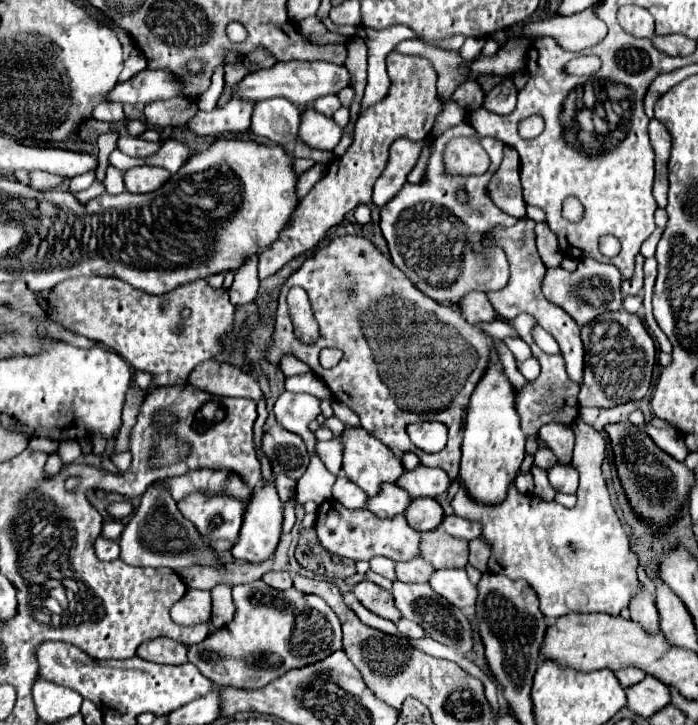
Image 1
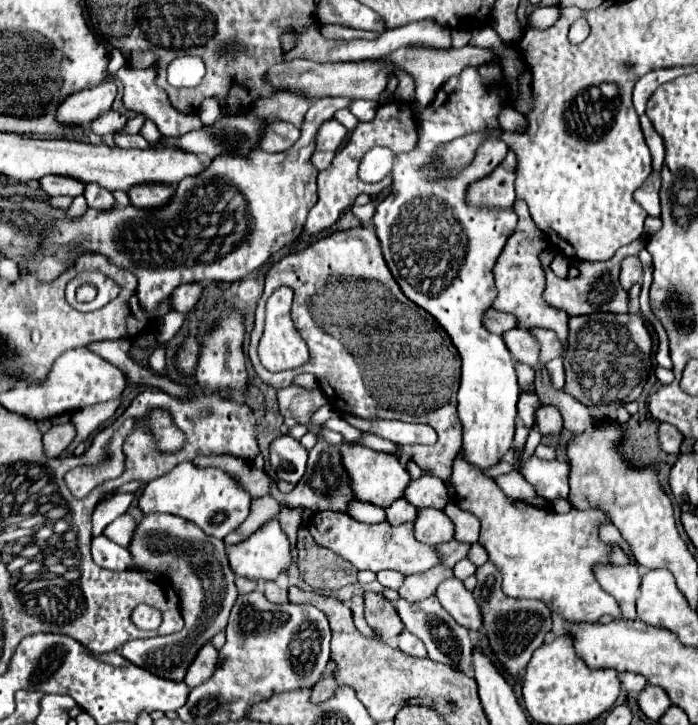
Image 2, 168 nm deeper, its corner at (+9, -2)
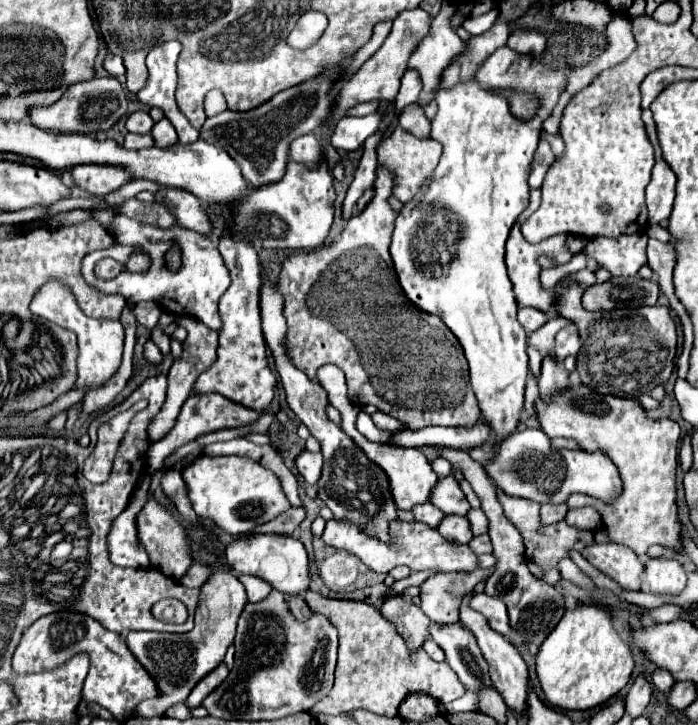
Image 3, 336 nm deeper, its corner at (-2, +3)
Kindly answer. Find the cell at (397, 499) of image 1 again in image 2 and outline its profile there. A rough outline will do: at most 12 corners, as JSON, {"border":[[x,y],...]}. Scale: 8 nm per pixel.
{"border":[[398,498],[386,510],[388,524],[404,524],[416,518],[418,508]]}

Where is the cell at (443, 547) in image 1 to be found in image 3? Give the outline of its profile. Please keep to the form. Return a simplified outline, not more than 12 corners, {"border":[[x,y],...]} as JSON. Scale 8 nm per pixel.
{"border":[[489,535],[473,537],[469,547],[477,555],[493,551]]}

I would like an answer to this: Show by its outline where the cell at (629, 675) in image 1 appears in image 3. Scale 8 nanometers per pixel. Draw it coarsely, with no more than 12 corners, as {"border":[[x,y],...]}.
{"border":[[657,669],[651,677],[659,691],[667,693],[675,685],[667,669]]}

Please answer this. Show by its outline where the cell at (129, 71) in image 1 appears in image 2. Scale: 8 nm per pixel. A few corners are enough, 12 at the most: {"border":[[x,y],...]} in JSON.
{"border":[[124,64],[124,106],[150,118],[162,136],[202,130],[198,114],[178,112],[154,70]]}

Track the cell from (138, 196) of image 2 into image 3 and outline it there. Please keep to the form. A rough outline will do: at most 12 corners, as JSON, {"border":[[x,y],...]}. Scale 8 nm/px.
{"border":[[163,189],[163,197],[179,225],[211,233],[213,223],[205,205],[181,189]]}

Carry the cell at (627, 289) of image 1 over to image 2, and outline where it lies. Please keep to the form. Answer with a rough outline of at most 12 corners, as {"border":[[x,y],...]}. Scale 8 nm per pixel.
{"border":[[638,256],[620,264],[620,284],[630,290],[642,278]]}

